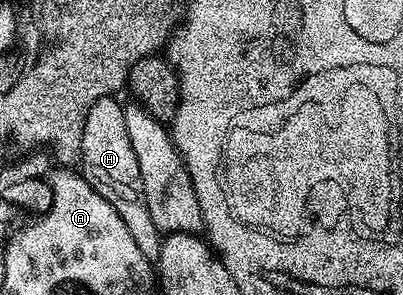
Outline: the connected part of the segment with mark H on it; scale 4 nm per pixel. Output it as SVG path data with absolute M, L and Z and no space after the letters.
M115 95L103 96L94 102L94 106L90 106L90 114L86 114L86 126L82 130L82 150L78 164L90 186L98 190L98 194L102 194L102 198L106 198L114 210L118 210L118 218L122 218L126 230L130 230L130 238L134 238L138 250L142 250L148 260L155 262L160 253L162 234L150 219L146 194L142 190L142 174L138 170L138 158L134 154L134 146L130 146L130 134L126 134L124 104L116 99Z

